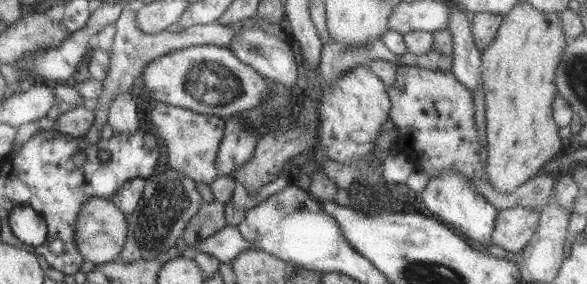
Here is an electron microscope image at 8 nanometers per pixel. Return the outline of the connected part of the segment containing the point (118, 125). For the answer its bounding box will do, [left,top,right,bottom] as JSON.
[108,91,139,133]

